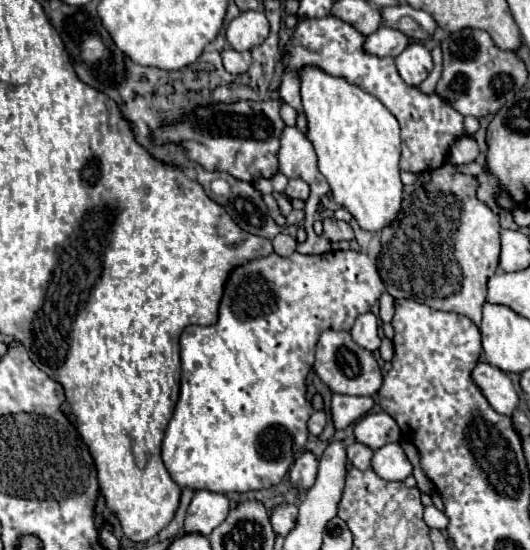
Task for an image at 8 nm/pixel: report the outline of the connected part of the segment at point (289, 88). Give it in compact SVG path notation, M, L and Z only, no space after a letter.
M336 16L306 18L296 26L292 38L286 44L286 56L282 58L284 74L278 86L278 94L286 104L290 104L298 112L296 126L302 134L308 132L308 124L300 100L300 70L304 66L312 66L330 76L342 76L350 84L360 86L364 92L376 96L394 114L402 130L402 158L400 158L402 170L420 174L420 172L430 172L446 162L452 142L460 138L464 132L462 124L464 118L440 96L436 94L426 96L416 86L408 86L398 74L394 58L378 58L366 54L362 50L364 36Z

